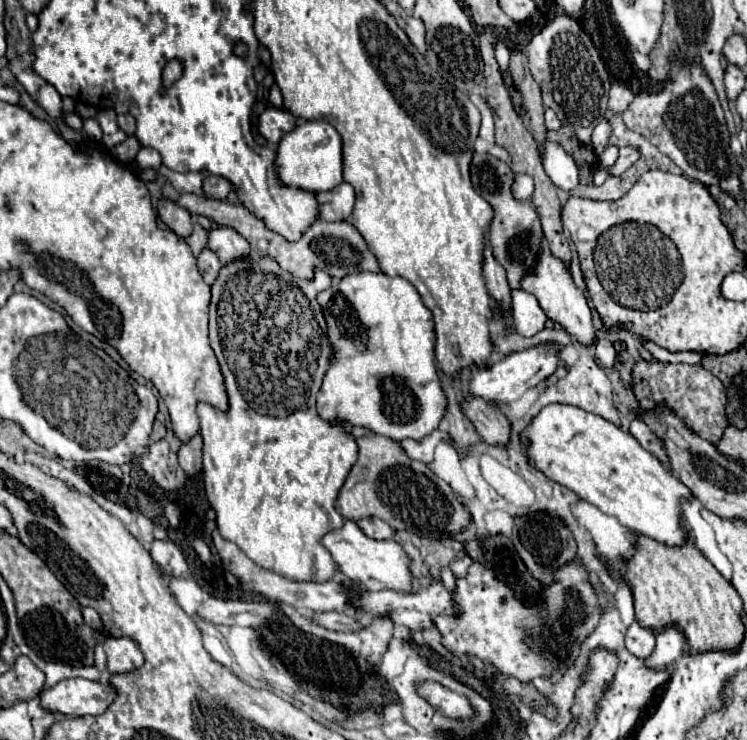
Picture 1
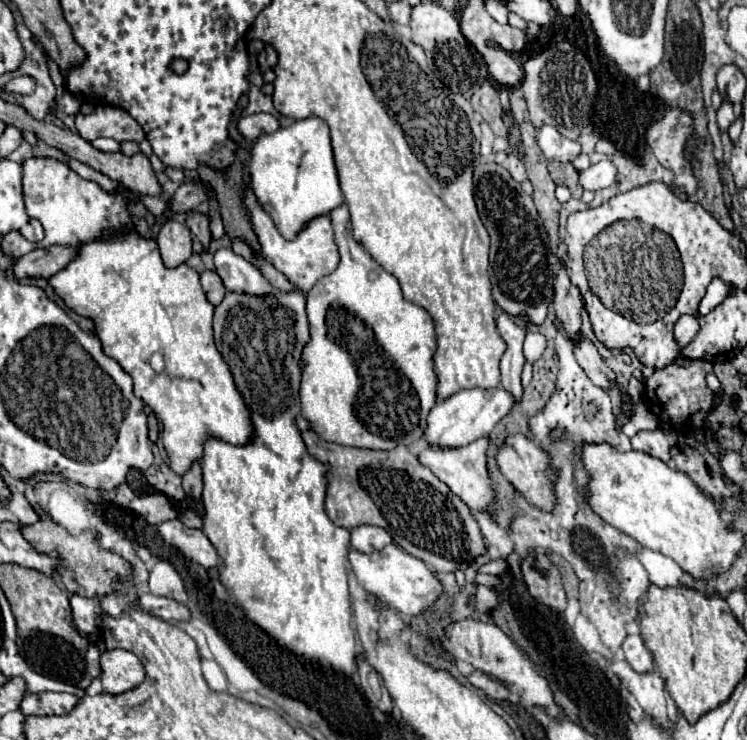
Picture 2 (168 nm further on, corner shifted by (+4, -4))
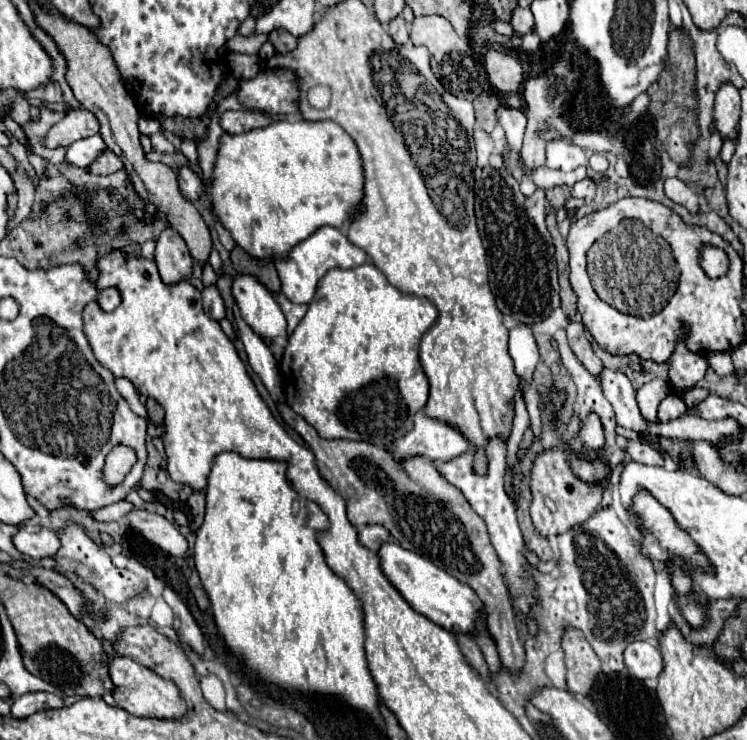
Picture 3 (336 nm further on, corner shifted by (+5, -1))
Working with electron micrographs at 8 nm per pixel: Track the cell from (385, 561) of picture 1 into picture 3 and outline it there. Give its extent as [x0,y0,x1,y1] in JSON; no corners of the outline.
[376,543,482,633]

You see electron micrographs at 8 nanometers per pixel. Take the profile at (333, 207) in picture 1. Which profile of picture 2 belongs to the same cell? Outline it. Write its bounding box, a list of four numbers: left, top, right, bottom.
[301,204,437,450]

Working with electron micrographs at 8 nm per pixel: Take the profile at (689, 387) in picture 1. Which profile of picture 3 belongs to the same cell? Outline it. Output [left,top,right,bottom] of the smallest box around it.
[668,337,708,395]

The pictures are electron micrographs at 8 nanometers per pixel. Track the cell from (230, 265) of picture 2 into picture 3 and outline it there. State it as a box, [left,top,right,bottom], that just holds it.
[232,275,286,359]

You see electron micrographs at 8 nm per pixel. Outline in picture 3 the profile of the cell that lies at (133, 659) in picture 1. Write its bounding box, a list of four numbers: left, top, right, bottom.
[108,655,186,719]

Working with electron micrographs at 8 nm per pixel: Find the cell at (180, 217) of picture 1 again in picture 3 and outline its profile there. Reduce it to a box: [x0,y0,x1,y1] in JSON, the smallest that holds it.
[156,227,192,283]

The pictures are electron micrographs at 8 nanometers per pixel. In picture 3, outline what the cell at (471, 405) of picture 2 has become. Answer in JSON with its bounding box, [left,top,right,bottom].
[390,411,472,461]

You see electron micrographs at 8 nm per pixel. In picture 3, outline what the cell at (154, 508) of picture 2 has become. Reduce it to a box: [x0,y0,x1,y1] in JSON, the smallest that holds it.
[92,499,138,521]

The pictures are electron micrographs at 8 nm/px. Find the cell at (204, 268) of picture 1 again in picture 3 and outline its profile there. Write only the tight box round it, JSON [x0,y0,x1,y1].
[202,285,224,321]

